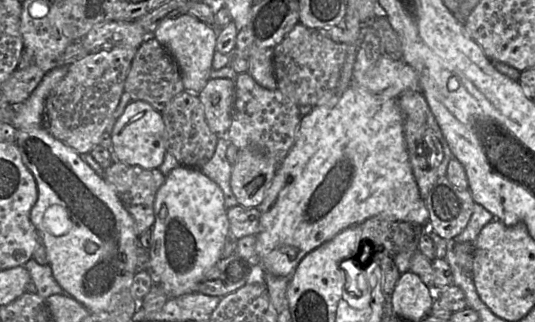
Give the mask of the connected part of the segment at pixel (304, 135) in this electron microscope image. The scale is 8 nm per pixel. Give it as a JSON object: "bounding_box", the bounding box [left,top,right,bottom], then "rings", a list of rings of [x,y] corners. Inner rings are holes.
{"bounding_box":[256,32,429,278],"rings":[[[374,32],[362,35],[353,66],[351,85],[339,95],[302,117],[298,137],[279,165],[267,194],[258,206],[261,217],[256,250],[260,267],[270,274],[289,278],[309,252],[341,231],[365,220],[382,216],[426,225],[429,212],[413,174],[404,135],[398,98],[383,97],[361,86],[363,75],[381,56],[379,38]]]}

